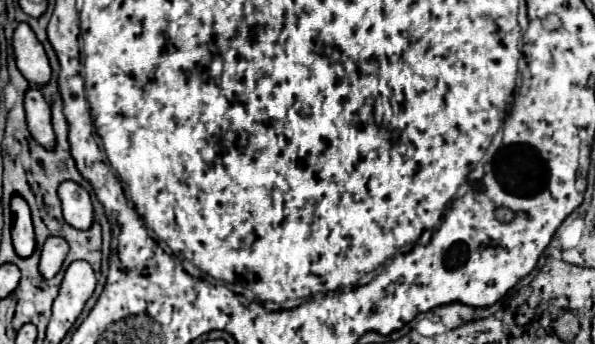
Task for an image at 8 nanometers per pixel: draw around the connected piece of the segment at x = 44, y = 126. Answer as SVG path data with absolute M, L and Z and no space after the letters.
M30 88L26 92L24 110L26 110L26 126L32 134L32 138L48 150L54 148L54 132L52 132L52 124L50 124L50 106L46 104L46 100L38 88Z

